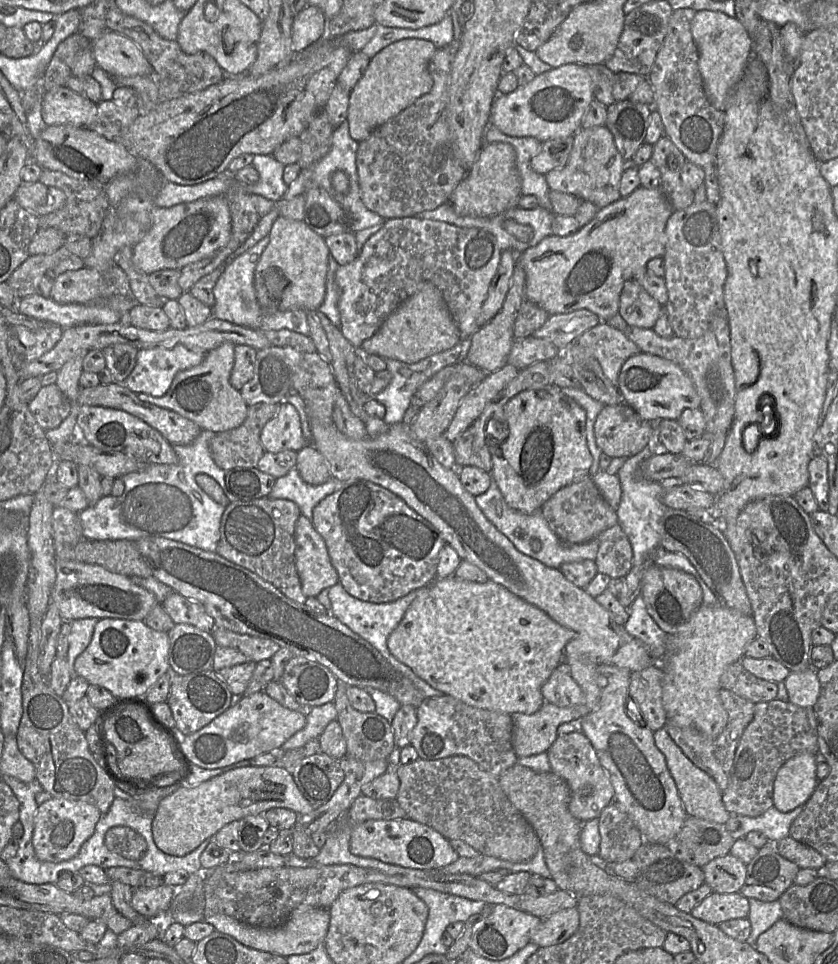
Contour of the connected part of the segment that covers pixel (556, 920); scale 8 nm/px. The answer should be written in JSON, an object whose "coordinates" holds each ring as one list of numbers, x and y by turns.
{"coordinates":[[577,907,567,908,543,919,530,936,530,943,538,947,560,944,573,935,579,927]]}

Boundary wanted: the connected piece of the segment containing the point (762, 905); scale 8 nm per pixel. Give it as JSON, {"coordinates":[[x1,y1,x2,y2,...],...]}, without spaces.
{"coordinates":[[748,898,748,920,751,924,751,932,746,942,755,947,760,934,770,928,777,920,783,918,783,912,778,900,761,901]]}

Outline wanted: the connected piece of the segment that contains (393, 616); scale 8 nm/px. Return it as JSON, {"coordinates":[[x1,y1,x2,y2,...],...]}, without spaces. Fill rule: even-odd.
{"coordinates":[[340,582,332,586,329,589,322,590,317,600,327,609,331,611,331,614,339,619,343,624,350,628,354,633,361,638,369,642,374,648,376,648,382,656,399,672,407,677,414,686,425,697,437,697,445,695,441,691,434,689,426,681,418,677,408,666,400,662,395,656,393,656,387,646,387,639,391,632,399,625,404,617,409,605,417,596,417,590,410,592,406,596,387,603,372,603,360,600,351,596]]}

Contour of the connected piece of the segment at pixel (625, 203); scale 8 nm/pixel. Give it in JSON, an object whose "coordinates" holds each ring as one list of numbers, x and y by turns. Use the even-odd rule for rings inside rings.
{"coordinates":[[640,186,635,189,628,197,622,197,617,201,605,206,604,208,600,208,593,219,575,233,568,236,549,235,542,239,536,246,533,246,523,252,517,253,516,263,523,267,526,275,525,299,537,304,546,310,549,315,569,313,580,309,587,309,597,314,602,321,607,321,619,313,620,294,624,282,627,280,637,280,639,282,642,276,648,271,648,261,656,257,663,258,667,242,665,228,667,221,673,212,674,209,672,205,659,187,648,189]]}

